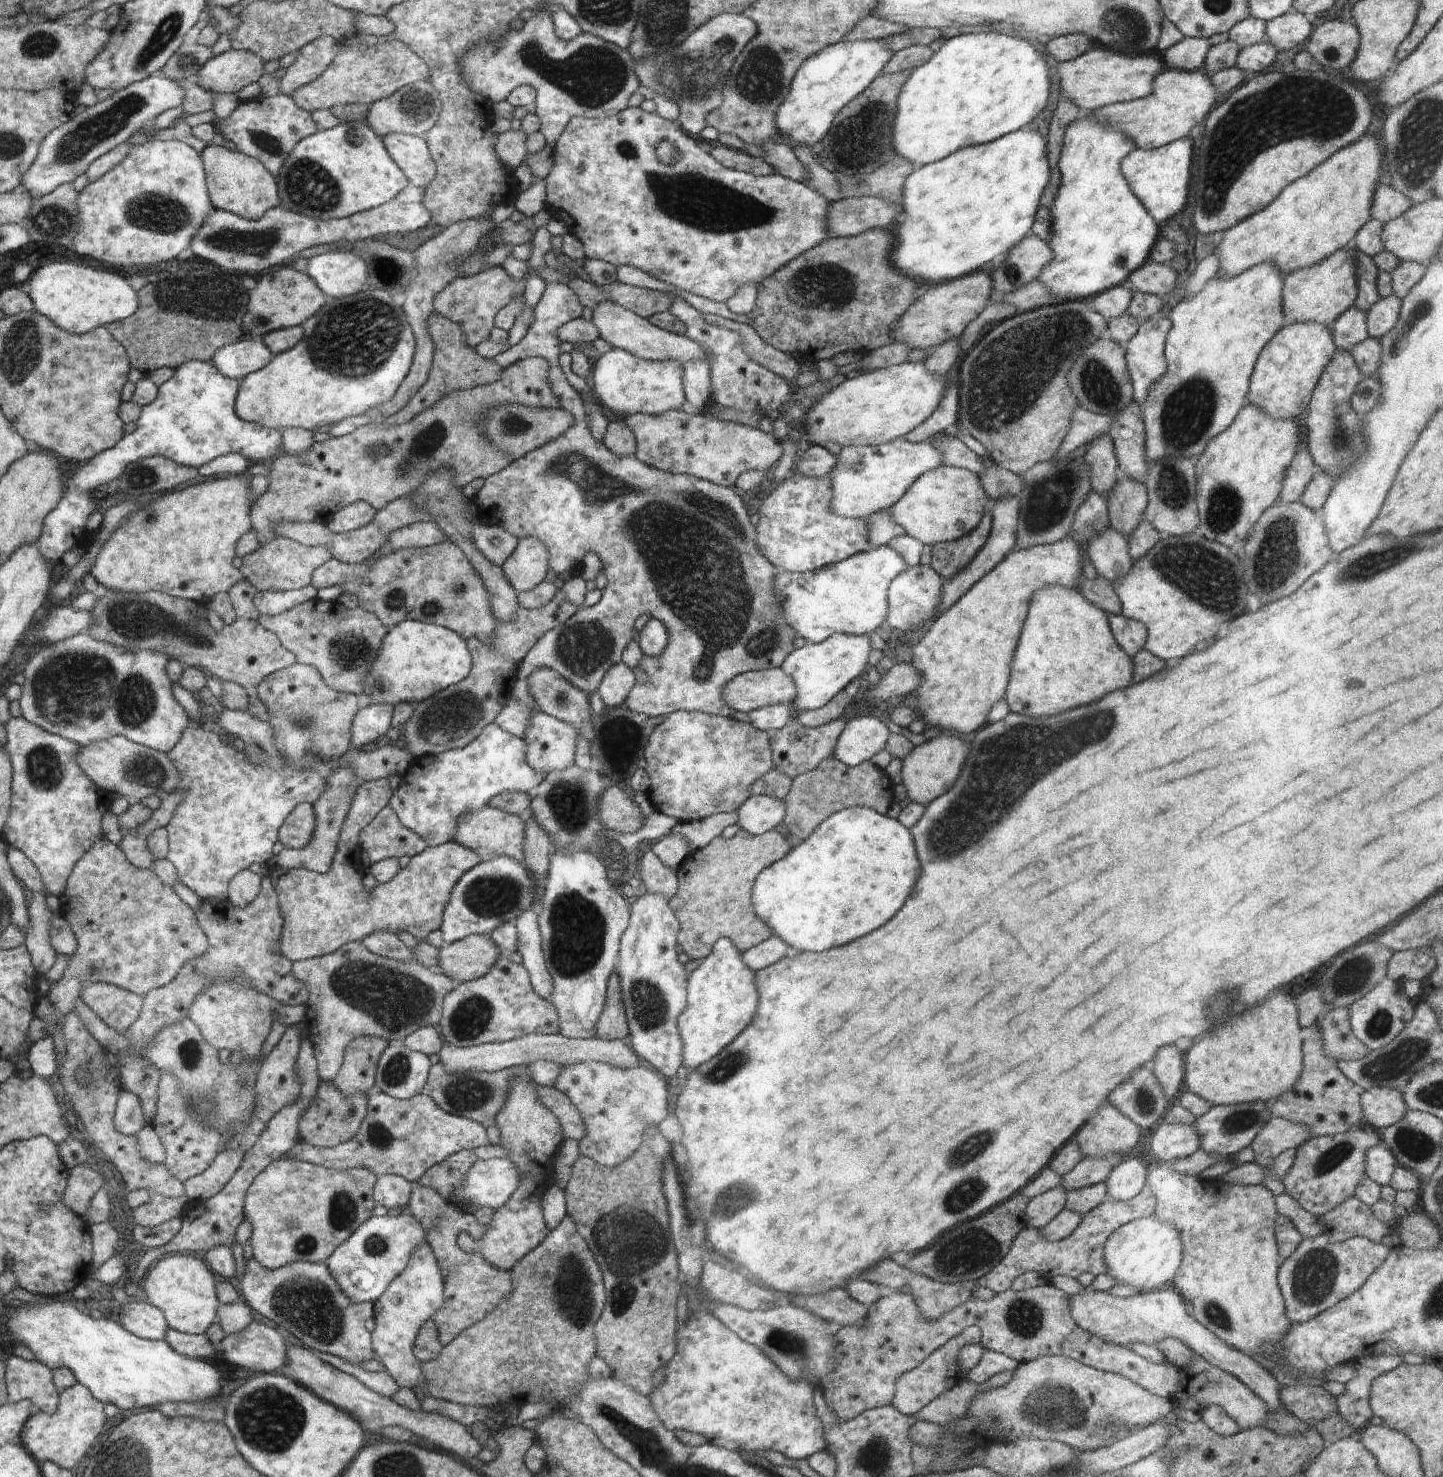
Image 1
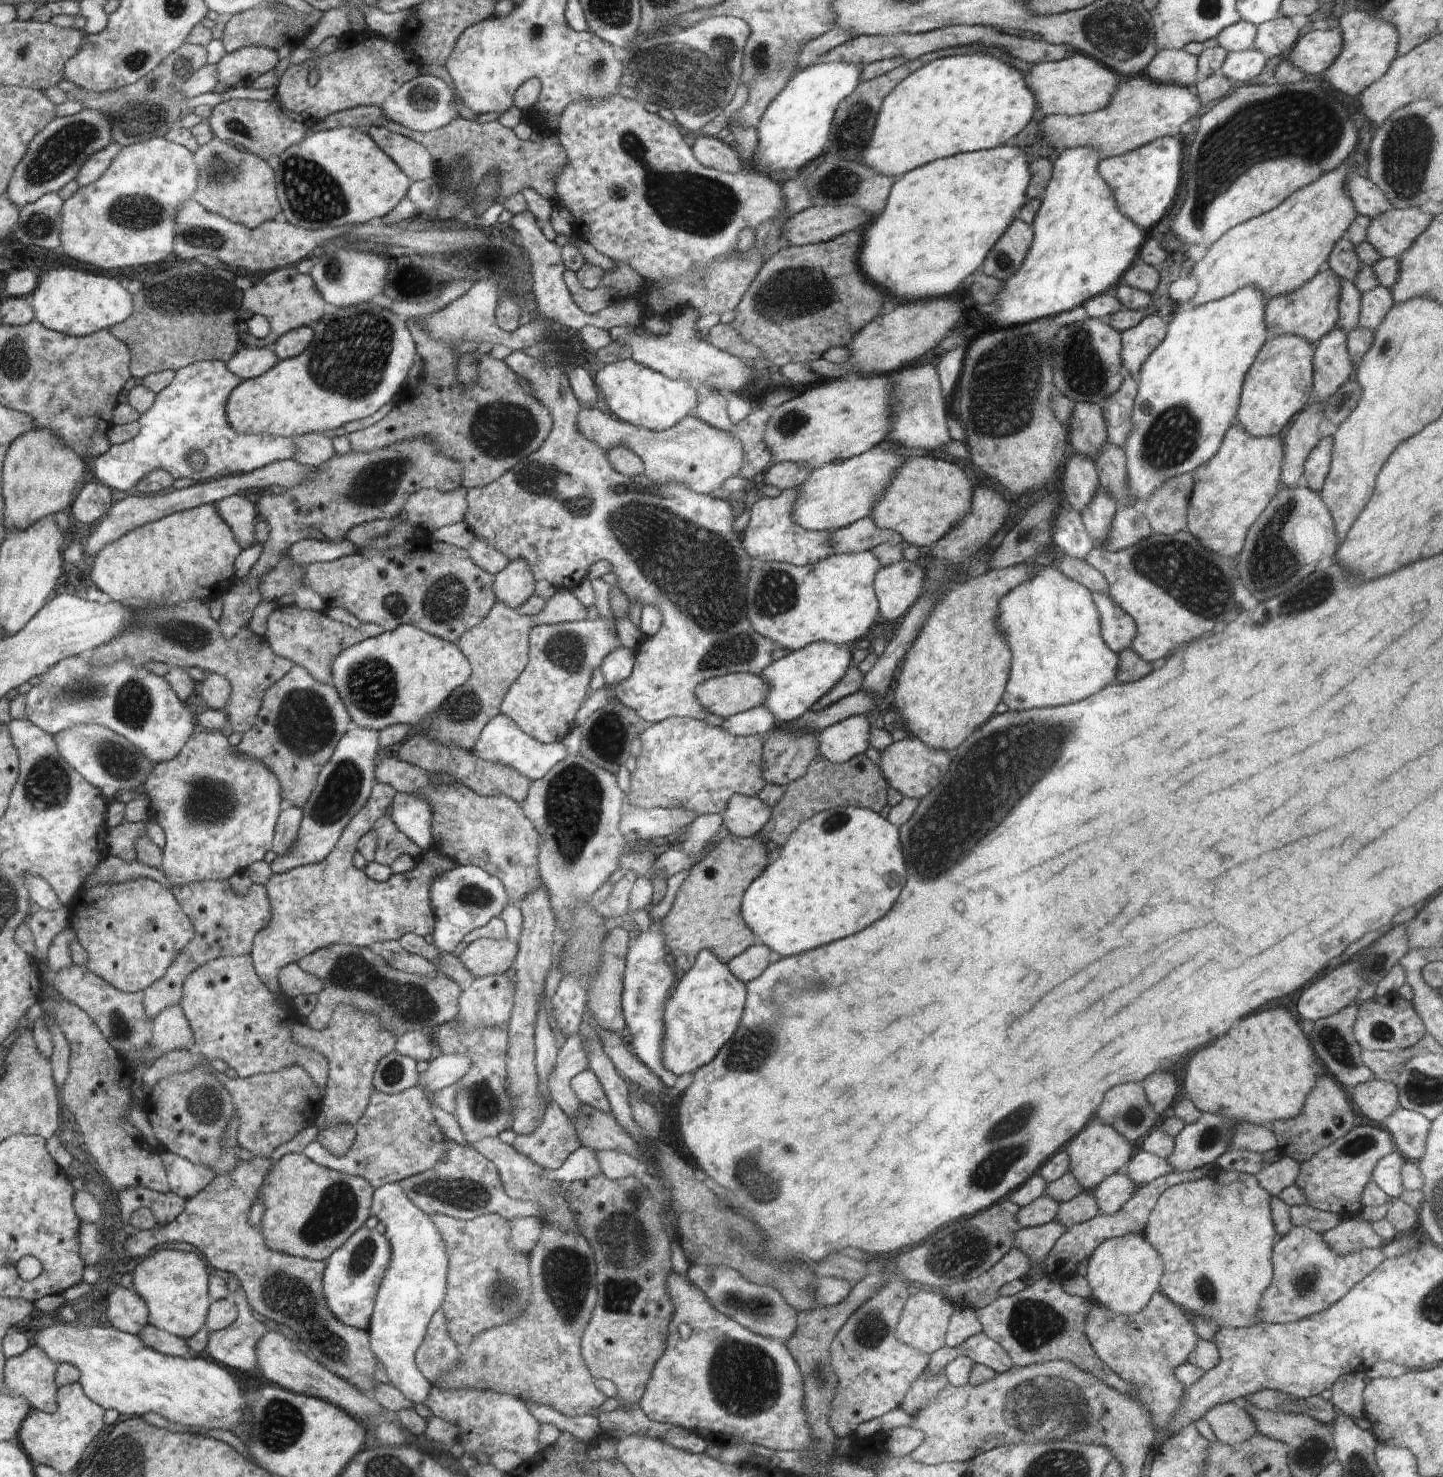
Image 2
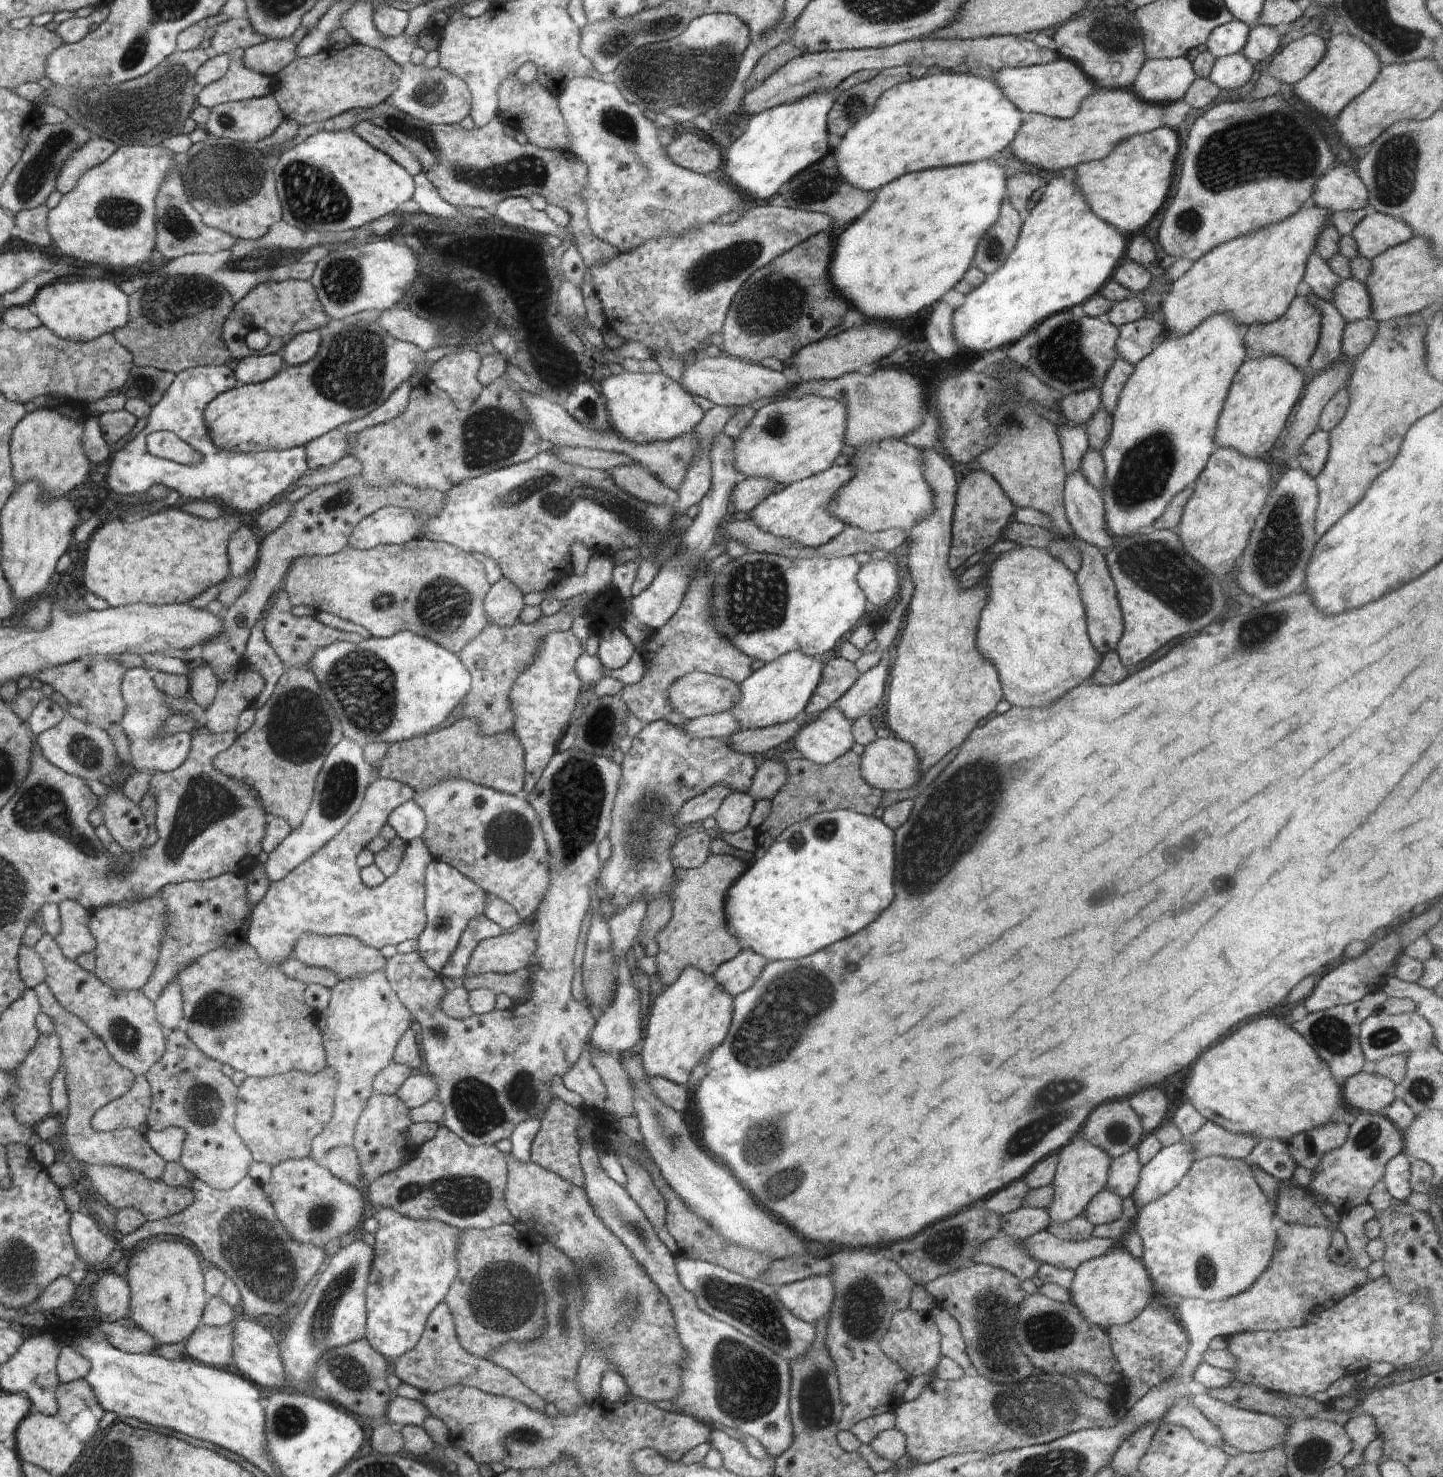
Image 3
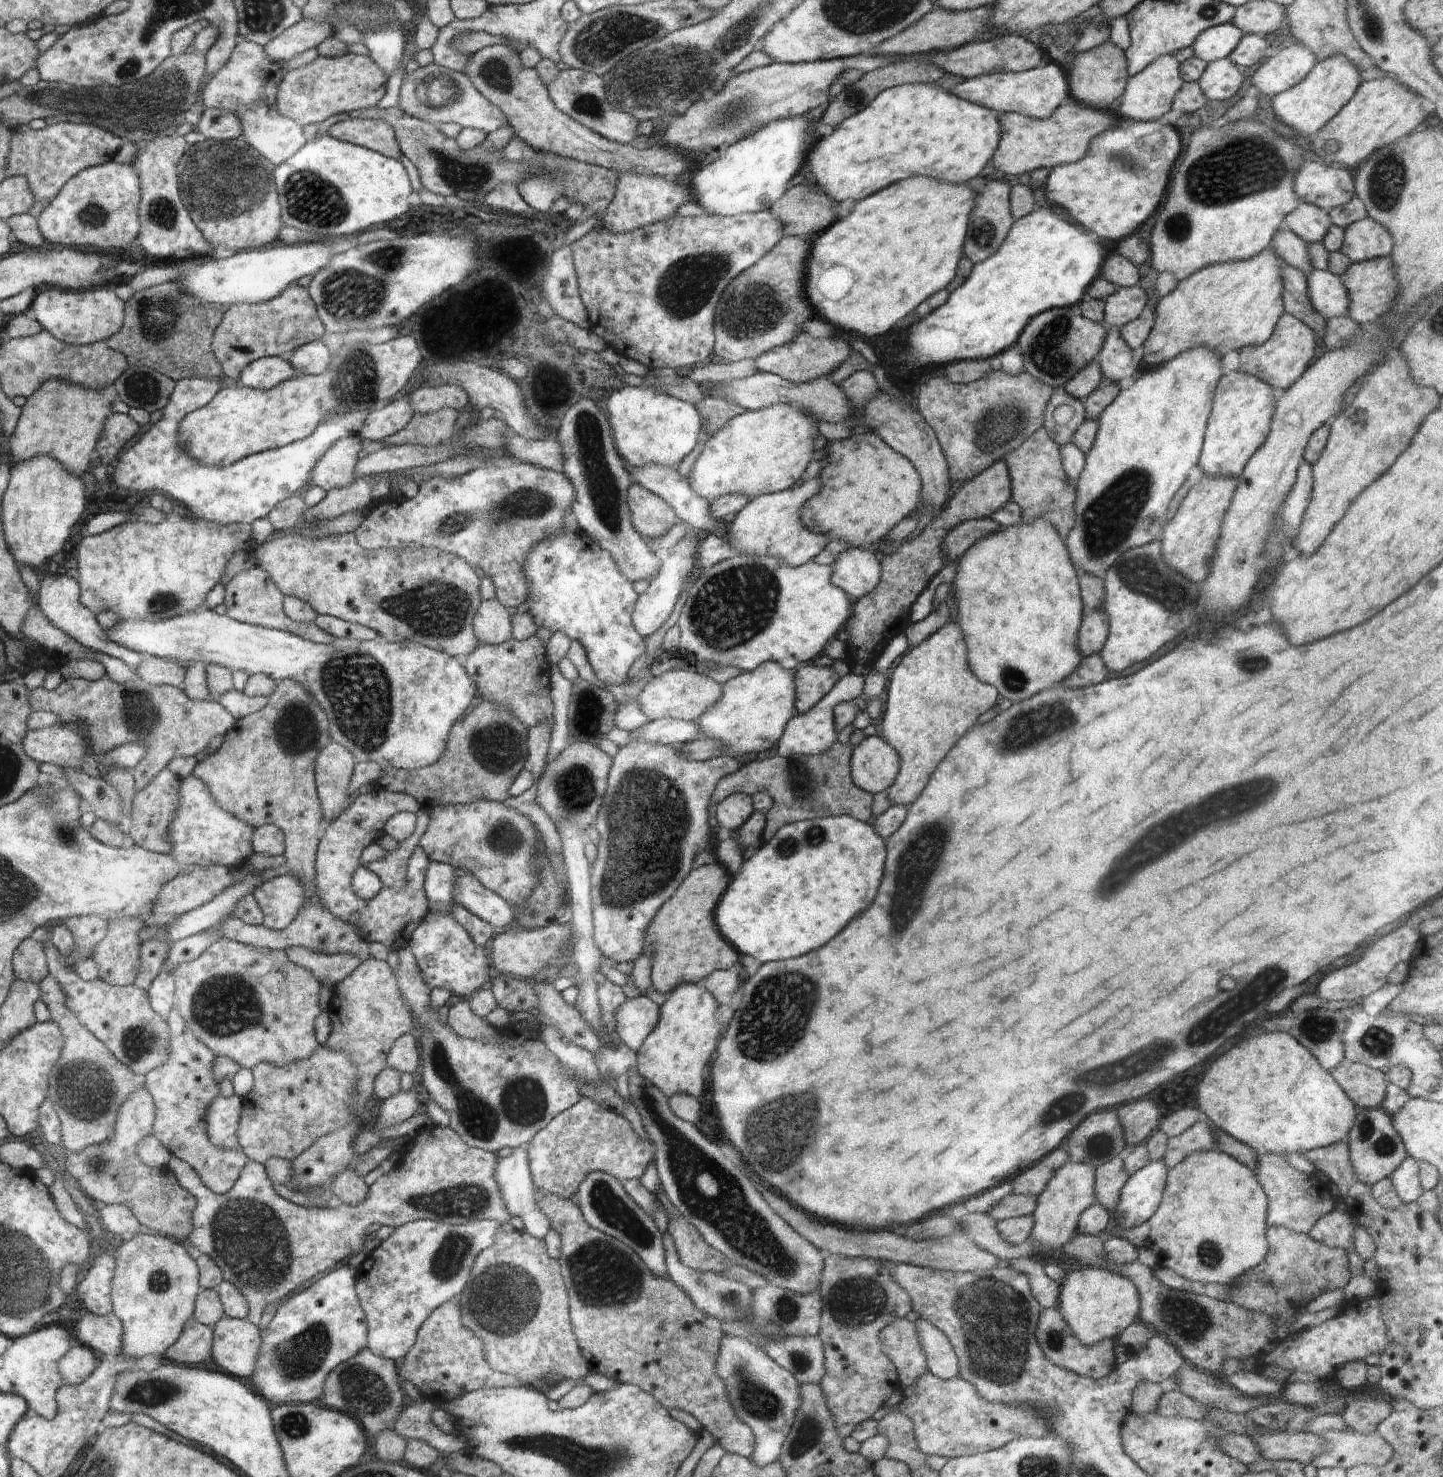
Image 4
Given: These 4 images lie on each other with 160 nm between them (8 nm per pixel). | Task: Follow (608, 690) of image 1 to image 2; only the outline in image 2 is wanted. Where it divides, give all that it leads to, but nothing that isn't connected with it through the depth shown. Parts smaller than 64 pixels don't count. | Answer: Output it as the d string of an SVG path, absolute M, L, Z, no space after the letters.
M618 645L611 653L608 653L604 662L599 666L608 686L616 686L631 676L635 666L635 650Z

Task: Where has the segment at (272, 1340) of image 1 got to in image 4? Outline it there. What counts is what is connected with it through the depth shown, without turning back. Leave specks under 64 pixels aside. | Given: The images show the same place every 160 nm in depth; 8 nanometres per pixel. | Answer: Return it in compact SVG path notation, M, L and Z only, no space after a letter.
M192 1318L182 1336L164 1353L164 1357L181 1365L200 1364L212 1356L214 1330Z

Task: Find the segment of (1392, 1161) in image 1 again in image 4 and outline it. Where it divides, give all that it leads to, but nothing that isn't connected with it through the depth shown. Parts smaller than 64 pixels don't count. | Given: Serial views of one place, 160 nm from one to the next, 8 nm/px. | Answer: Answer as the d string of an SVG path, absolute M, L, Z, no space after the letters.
M1408 1155L1390 1176L1398 1196L1404 1203L1416 1203L1424 1192L1420 1182L1419 1163Z

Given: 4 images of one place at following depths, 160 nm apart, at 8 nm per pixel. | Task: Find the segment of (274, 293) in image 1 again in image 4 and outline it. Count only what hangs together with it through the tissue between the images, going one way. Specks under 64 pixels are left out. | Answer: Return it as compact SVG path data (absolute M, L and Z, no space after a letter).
M300 286L284 290L271 301L228 307L214 338L214 355L222 366L222 376L230 383L235 383L242 369L256 359L264 357L287 359L302 345L322 342L324 326L318 314L314 299Z

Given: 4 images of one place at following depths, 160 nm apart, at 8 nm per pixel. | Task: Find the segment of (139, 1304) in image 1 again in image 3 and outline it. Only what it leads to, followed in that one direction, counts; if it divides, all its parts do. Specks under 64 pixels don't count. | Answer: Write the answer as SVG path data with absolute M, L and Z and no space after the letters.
M110 1271L95 1284L94 1299L100 1321L120 1321L130 1316L131 1289L124 1276Z

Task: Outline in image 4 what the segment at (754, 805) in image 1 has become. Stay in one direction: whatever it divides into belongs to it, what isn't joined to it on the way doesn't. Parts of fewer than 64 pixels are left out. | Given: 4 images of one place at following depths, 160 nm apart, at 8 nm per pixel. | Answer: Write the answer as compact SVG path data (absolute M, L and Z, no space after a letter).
M736 793L718 802L712 809L719 822L718 827L725 834L733 831L750 818L755 811L751 795L746 793Z

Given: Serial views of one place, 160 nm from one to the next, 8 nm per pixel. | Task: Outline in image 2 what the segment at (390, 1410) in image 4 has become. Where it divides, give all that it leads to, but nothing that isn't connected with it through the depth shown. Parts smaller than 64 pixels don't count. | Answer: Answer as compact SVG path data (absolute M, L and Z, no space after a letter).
M269 1158L240 1160L235 1169L228 1170L228 1174L216 1175L196 1196L187 1199L186 1208L175 1221L156 1224L152 1229L135 1231L130 1235L125 1254L146 1256L162 1248L166 1242L188 1242L196 1246L210 1266L239 1279L251 1310L292 1328L300 1336L300 1342L304 1346L308 1344L308 1352L312 1352L319 1363L370 1397L378 1382L374 1378L375 1351L370 1350L369 1334L342 1324L328 1310L322 1294L324 1261L293 1257L269 1249L260 1226L252 1227L248 1223L249 1210L258 1196L269 1165Z

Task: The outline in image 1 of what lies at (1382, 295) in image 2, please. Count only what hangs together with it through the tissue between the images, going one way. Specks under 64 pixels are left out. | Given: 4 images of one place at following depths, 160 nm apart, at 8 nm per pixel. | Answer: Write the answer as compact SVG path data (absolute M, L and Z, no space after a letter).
M1392 294L1379 298L1366 312L1367 331L1379 339L1395 327L1401 307L1401 298Z

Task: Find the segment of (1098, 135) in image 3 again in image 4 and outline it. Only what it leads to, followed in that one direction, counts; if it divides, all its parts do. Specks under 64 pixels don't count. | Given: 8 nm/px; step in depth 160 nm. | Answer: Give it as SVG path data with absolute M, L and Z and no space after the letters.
M1072 96L1064 99L1047 119L1035 119L1022 113L999 113L997 117L1001 135L990 162L1006 174L1031 173L1039 168L1047 168L1050 172L1056 165L1078 162L1087 153L1091 140L1097 134L1122 121L1116 113L1076 102Z

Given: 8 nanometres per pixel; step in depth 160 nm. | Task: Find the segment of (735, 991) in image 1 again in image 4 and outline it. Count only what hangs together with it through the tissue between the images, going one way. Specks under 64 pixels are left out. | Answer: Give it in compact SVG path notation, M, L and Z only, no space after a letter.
M688 983L674 989L659 1011L658 1024L637 1050L635 1070L661 1090L667 1099L677 1094L702 1098L706 1082L704 1068L710 1052L716 1050L718 1038L718 1000L702 984Z

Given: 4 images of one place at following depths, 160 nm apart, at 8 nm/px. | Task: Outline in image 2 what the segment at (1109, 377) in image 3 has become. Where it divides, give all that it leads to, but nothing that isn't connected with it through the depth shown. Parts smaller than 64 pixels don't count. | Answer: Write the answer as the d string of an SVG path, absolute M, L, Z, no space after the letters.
M1128 374L1119 389L1103 402L1107 440L1122 447L1131 429L1131 412L1137 395L1137 381Z

